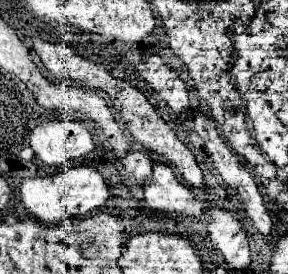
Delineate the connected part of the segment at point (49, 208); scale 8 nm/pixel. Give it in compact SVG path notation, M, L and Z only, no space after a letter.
M83 165L67 169L55 177L23 179L19 191L21 191L23 207L29 213L29 217L33 217L41 223L47 223L47 225L59 223L61 219L67 219L67 217L87 215L93 209L101 207L109 197L109 189L107 189L103 177L99 175L99 171L95 171L91 167L83 167Z

